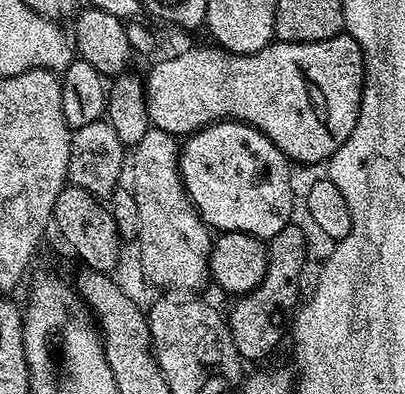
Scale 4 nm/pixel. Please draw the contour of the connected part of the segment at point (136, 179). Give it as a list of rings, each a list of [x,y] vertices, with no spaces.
[[[151,127],[130,157],[130,188],[138,203],[140,269],[160,291],[200,291],[196,289],[210,281],[208,259],[214,237],[184,189],[176,141],[166,130]]]

